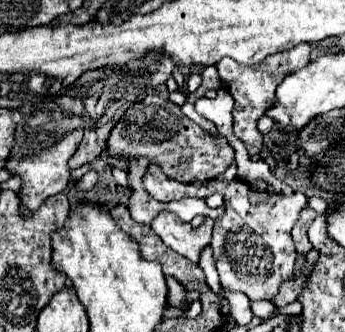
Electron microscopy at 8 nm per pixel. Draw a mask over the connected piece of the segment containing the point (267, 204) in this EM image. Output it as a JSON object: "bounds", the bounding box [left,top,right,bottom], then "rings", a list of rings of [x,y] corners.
{"bounds":[145,163,307,299],"rings":[[[151,163],[145,177],[145,189],[157,201],[179,201],[185,198],[206,199],[215,193],[221,193],[225,203],[225,213],[217,217],[211,237],[211,249],[217,263],[221,285],[231,291],[241,291],[249,299],[273,299],[283,281],[287,281],[295,271],[295,247],[291,239],[291,229],[299,219],[301,209],[307,205],[307,197],[303,193],[293,193],[289,197],[277,193],[259,193],[249,189],[251,185],[243,179],[225,181],[222,178],[209,181],[193,181],[181,183],[169,179],[157,163]]]}

